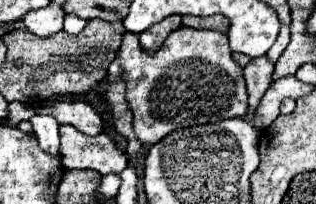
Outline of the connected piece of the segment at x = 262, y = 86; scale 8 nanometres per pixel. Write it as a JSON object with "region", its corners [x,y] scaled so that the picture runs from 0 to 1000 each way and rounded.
{"region":[[[842,275],[797,284],[791,314],[772,333],[772,382],[778,382],[778,422],[785,422],[785,549],[772,578],[778,598],[804,588],[823,490],[861,412],[861,363],[867,363],[867,324],[848,304]]]}

